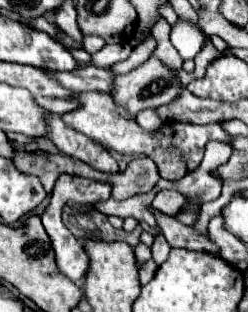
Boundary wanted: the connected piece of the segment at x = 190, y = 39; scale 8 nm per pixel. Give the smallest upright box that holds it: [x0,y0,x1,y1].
[170,19,204,61]

